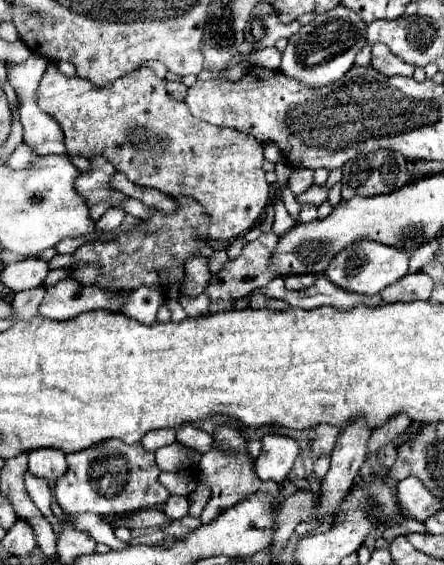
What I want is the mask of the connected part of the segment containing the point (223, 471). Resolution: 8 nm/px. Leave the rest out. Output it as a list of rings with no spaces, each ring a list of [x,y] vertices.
[[[219,427],[213,433],[213,439],[217,443],[217,449],[209,451],[203,455],[201,465],[199,465],[199,479],[203,483],[207,483],[213,491],[207,507],[201,513],[201,521],[213,521],[219,513],[223,513],[225,509],[233,507],[235,503],[239,503],[241,499],[263,491],[271,497],[279,497],[279,485],[275,481],[259,481],[259,477],[253,473],[253,461],[245,455],[245,439],[241,437],[241,431],[235,431],[231,427]]]

